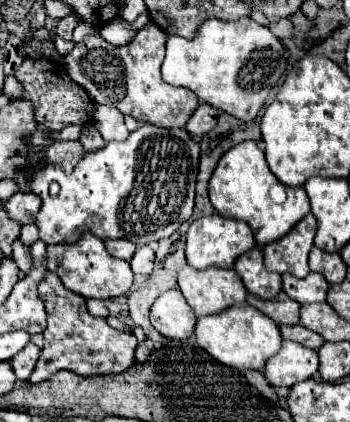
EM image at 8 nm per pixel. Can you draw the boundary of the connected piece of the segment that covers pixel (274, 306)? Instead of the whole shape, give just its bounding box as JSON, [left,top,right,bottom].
[247,292,299,324]

